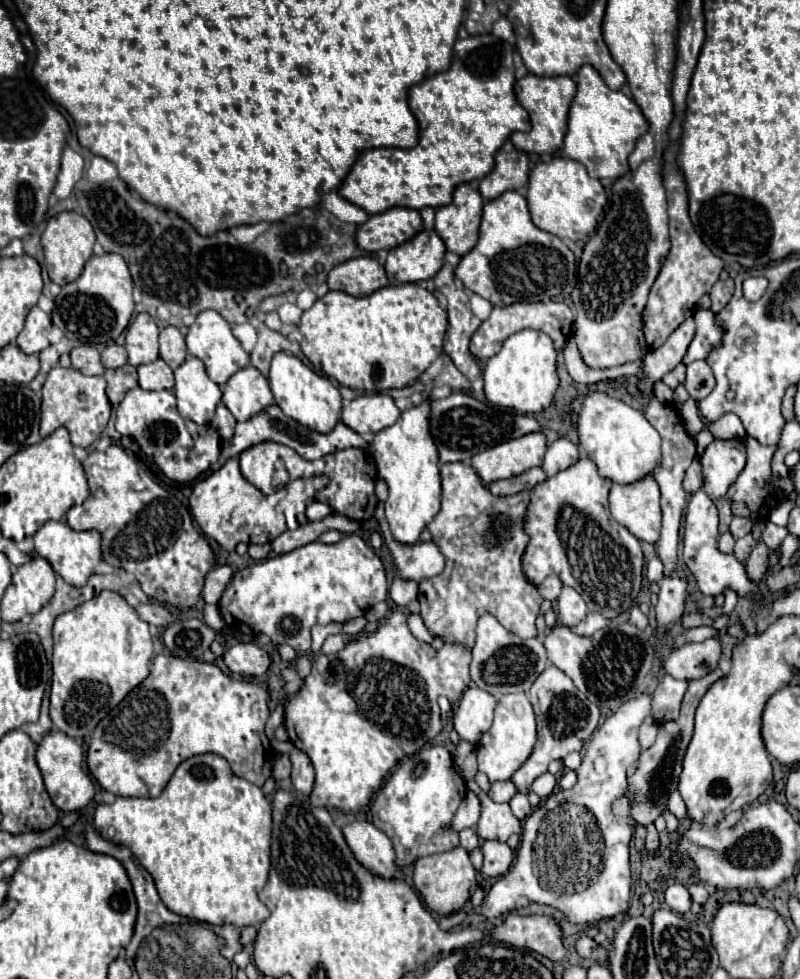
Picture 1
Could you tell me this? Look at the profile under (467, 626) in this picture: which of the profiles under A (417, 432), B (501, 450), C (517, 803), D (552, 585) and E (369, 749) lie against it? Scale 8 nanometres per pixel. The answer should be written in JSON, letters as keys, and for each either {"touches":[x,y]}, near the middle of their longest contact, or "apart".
{"A":{"touches":[440,496]},"B":{"touches":[477,474]},"C":"apart","D":{"touches":[539,593]},"E":{"touches":[460,644]}}

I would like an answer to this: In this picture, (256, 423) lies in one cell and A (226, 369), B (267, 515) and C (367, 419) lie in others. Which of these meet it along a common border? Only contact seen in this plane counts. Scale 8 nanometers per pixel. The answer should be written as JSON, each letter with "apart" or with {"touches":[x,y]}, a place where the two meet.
{"A":"apart","B":{"touches":[229,458]},"C":{"touches":[352,429]}}

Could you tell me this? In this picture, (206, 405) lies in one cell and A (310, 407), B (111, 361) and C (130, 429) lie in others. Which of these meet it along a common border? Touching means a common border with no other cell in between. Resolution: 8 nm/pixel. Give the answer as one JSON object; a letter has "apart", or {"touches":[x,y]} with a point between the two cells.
{"A":"apart","B":"apart","C":{"touches":[179,412]}}

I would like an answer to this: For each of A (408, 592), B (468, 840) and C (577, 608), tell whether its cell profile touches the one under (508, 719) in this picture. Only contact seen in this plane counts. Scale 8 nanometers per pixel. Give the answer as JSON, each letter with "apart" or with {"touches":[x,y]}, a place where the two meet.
{"A":"apart","B":"apart","C":"apart"}

